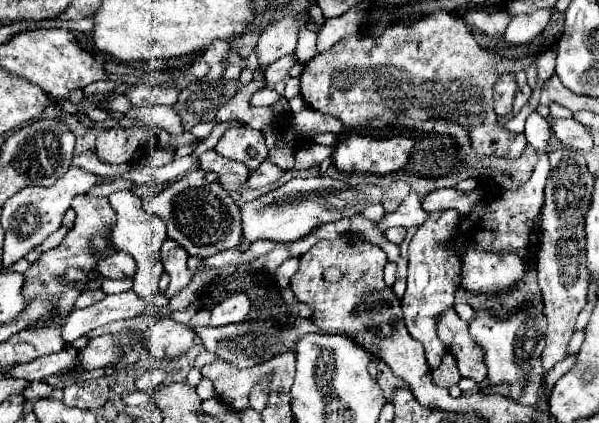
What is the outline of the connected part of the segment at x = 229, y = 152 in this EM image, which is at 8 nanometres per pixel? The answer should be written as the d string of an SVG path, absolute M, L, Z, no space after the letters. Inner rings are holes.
M250 126L226 130L214 150L230 160L238 160L246 164L250 170L256 170L268 154L264 134Z

